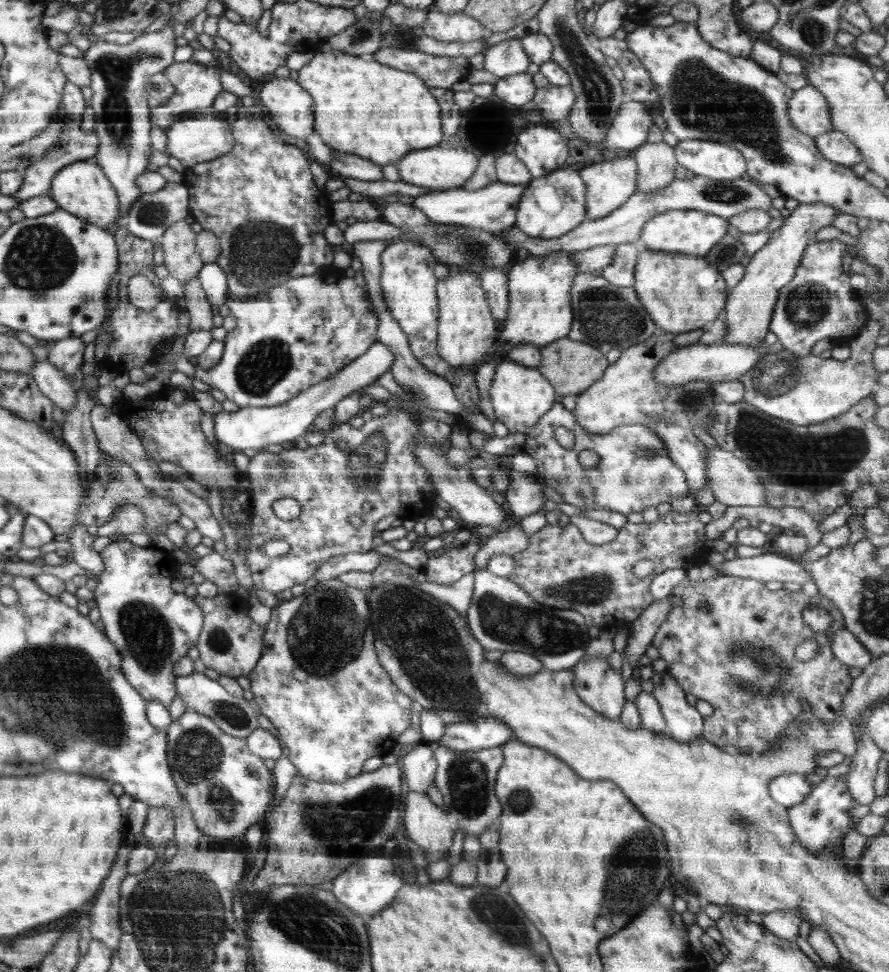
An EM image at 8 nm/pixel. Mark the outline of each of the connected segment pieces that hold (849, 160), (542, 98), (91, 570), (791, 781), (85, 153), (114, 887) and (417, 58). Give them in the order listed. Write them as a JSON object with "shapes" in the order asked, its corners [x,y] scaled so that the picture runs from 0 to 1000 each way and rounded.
{"shapes":[[[[934,135],[917,140],[918,151],[922,158],[936,167],[953,171],[958,171],[971,166],[970,159],[962,148],[954,144],[952,139],[943,135]]],[[[618,86],[612,91],[603,92],[600,103],[603,111],[607,113],[607,117],[614,123],[624,126],[639,121],[643,108],[648,104],[648,99],[646,99],[641,87],[625,88]]],[[[85,539],[74,549],[82,563],[79,575],[94,584],[99,588],[100,595],[109,596],[117,586],[117,577],[114,576],[112,570],[105,565],[106,551],[99,548],[97,541],[90,541],[90,539]]],[[[882,796],[866,802],[864,814],[875,827],[886,831],[892,827],[902,825],[909,819],[910,809],[906,798]]],[[[76,127],[74,132],[67,135],[63,147],[56,149],[56,151],[49,155],[49,159],[45,162],[43,167],[29,173],[25,192],[20,194],[20,198],[12,200],[13,204],[18,204],[18,208],[25,208],[38,202],[54,199],[54,195],[57,193],[58,184],[63,181],[65,175],[85,166],[105,165],[106,160],[108,160],[108,155],[110,155],[110,147],[112,147],[112,144],[110,144],[108,136],[97,138],[94,134],[90,133],[90,130]]],[[[147,862],[144,868],[135,872],[134,884],[130,891],[126,893],[125,900],[117,905],[116,917],[108,923],[108,928],[102,934],[101,961],[103,965],[110,965],[117,973],[130,978],[134,974],[136,963],[134,954],[134,919],[136,906],[143,898],[143,888],[146,877],[152,872],[153,867]]],[[[431,48],[418,55],[416,60],[433,68],[461,74],[475,81],[483,92],[506,92],[512,84],[524,82],[530,72],[524,58],[488,57],[445,48]]]]}

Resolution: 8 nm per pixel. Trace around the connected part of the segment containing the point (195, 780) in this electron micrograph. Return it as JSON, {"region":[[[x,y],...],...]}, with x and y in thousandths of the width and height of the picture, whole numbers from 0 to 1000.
{"region":[[[209,730],[198,742],[193,742],[189,750],[188,778],[189,787],[193,794],[195,805],[205,822],[211,824],[223,854],[238,864],[241,863],[273,863],[280,851],[296,847],[304,835],[307,823],[304,809],[306,793],[297,786],[292,778],[282,776],[277,769],[277,759],[263,759],[250,753],[234,737]]]}

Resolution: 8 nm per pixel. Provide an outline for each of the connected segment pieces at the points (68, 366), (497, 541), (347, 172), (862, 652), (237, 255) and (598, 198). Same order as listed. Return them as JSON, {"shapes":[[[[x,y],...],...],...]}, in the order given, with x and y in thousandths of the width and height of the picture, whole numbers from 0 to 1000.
{"shapes":[[[[90,347],[65,350],[54,354],[53,370],[65,381],[72,382],[76,389],[82,389],[83,384],[93,374],[96,356]]],[[[585,537],[578,541],[573,541],[567,546],[543,555],[543,562],[534,571],[534,584],[535,586],[547,584],[551,575],[561,571],[578,573],[588,568],[595,559],[596,556],[591,550]]],[[[373,153],[373,165],[371,165],[371,170],[368,172],[379,181],[394,181],[394,183],[408,186],[422,186],[432,183],[430,170],[376,153]]],[[[951,644],[938,653],[935,668],[938,675],[955,686],[971,688],[982,678],[976,668]]],[[[273,107],[268,108],[267,122],[259,129],[261,133],[261,139],[263,139],[263,150],[256,158],[243,163],[243,165],[236,165],[233,168],[220,169],[214,173],[208,173],[206,176],[206,183],[204,188],[213,193],[213,220],[227,233],[227,237],[240,239],[245,244],[247,249],[247,261],[243,271],[251,278],[255,285],[255,303],[259,308],[269,309],[285,309],[291,305],[299,303],[306,296],[321,292],[324,288],[336,286],[337,284],[350,284],[357,282],[360,276],[371,274],[375,271],[373,252],[369,250],[367,244],[364,244],[364,237],[373,230],[373,226],[378,222],[378,217],[368,208],[367,197],[358,194],[355,188],[353,188],[353,181],[349,177],[349,159],[344,158],[340,153],[336,153],[332,149],[319,146],[304,133],[304,130],[299,128],[297,123],[296,114],[288,107],[276,109]]],[[[692,156],[688,162],[677,163],[677,166],[668,167],[655,173],[651,178],[659,193],[659,226],[661,227],[679,224],[688,216],[697,214],[715,197],[717,169],[710,156],[702,156],[702,160],[697,159],[696,156]]]]}

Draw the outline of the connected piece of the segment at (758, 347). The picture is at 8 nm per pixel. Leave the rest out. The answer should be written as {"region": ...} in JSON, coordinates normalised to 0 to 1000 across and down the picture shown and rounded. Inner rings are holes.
{"region":[[[900,209],[882,224],[877,235],[866,239],[864,249],[846,262],[832,290],[820,298],[814,320],[817,334],[812,353],[838,355],[856,365],[862,364],[859,347],[865,342],[875,300],[893,286],[906,255],[916,248],[918,239],[934,233],[940,221],[943,216],[934,214],[934,211]]]}

